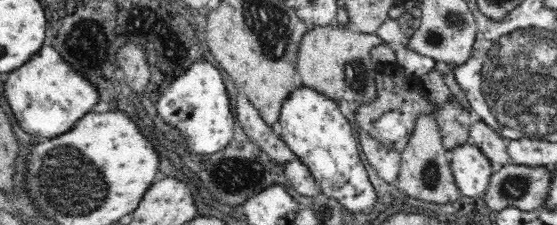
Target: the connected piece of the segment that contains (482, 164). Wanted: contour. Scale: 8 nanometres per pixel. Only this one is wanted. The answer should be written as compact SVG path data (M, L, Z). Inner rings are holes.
M469 142L450 150L448 159L461 194L474 199L482 197L493 174L490 159Z

